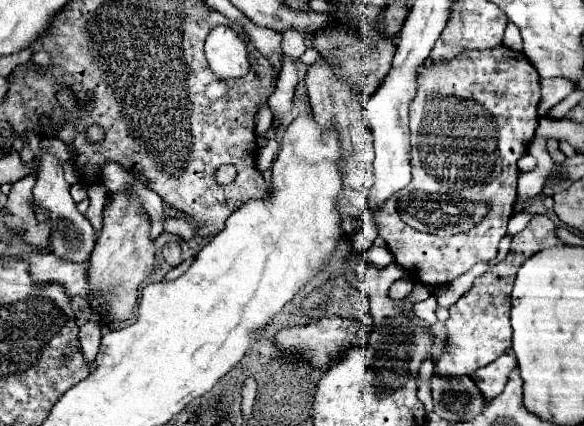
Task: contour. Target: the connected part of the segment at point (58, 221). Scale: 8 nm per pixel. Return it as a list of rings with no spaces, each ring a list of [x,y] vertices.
[[[41,151],[39,177],[33,187],[33,199],[35,205],[49,211],[53,255],[61,255],[63,259],[73,259],[73,263],[87,263],[93,251],[93,243],[97,241],[97,231],[91,227],[89,219],[77,211],[77,203],[73,201],[69,189],[71,185],[63,177],[63,163],[55,155]]]

